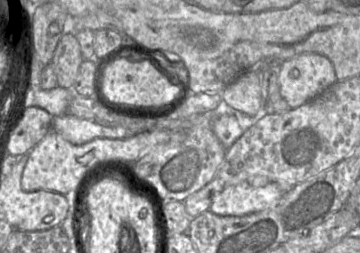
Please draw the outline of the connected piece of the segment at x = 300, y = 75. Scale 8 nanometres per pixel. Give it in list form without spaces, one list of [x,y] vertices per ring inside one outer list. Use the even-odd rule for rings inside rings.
[[[303,53],[281,62],[278,74],[280,95],[294,109],[311,101],[336,83],[329,58],[318,53]]]

